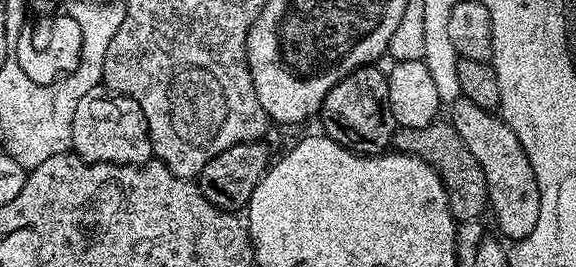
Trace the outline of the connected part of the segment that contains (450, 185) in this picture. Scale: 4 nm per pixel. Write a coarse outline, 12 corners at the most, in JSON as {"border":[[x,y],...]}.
{"border":[[449,121],[395,129],[395,151],[441,174],[455,222],[477,222],[484,172]]}

